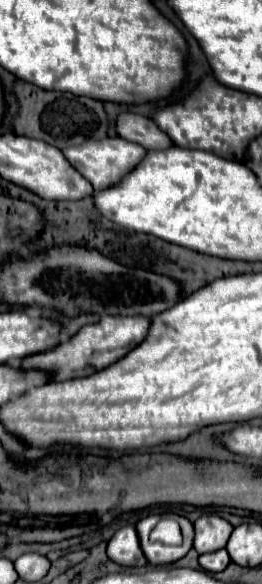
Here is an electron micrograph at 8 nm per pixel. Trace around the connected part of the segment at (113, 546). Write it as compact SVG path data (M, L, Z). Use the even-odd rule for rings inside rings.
M125 526L121 528L107 544L107 556L119 564L119 566L127 566L127 568L141 568L147 566L147 558L141 552L139 546L139 536L137 530L133 526Z

